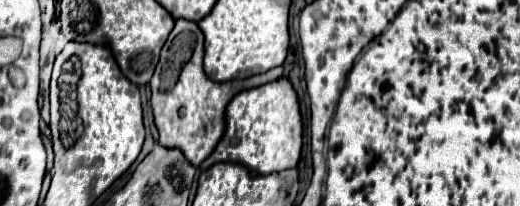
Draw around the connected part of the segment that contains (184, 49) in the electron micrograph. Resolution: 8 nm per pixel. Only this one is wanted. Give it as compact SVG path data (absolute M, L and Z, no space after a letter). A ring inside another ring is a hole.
M178 19L172 33L168 35L168 41L162 47L160 61L150 81L152 89L150 105L160 135L158 143L168 149L170 147L180 149L186 161L190 161L190 165L194 167L198 167L214 151L214 145L220 141L224 133L224 111L230 99L240 91L260 87L264 83L278 81L282 77L282 67L276 67L262 75L248 77L244 81L216 83L206 77L202 69L202 57L204 57L204 35L200 27L192 21Z

